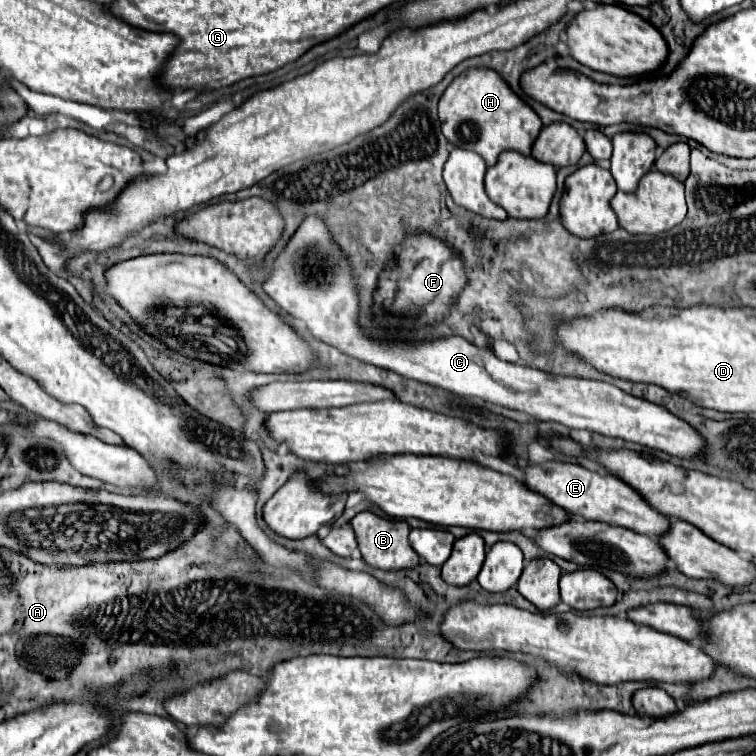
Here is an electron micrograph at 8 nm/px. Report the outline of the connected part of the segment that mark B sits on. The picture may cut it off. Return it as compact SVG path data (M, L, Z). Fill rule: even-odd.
M360 512L352 518L352 528L356 532L358 548L362 552L362 558L366 564L380 568L380 570L406 570L414 568L420 562L420 556L414 552L414 548L408 542L410 526L406 522L398 520L386 520L382 516L376 516L372 512Z

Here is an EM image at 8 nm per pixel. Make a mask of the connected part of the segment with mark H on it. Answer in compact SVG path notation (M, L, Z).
M470 68L468 72L456 76L440 98L438 116L442 122L442 134L448 142L456 148L480 154L486 166L494 166L498 154L504 150L516 150L530 156L530 148L542 128L538 114L522 102L496 72L486 68Z

